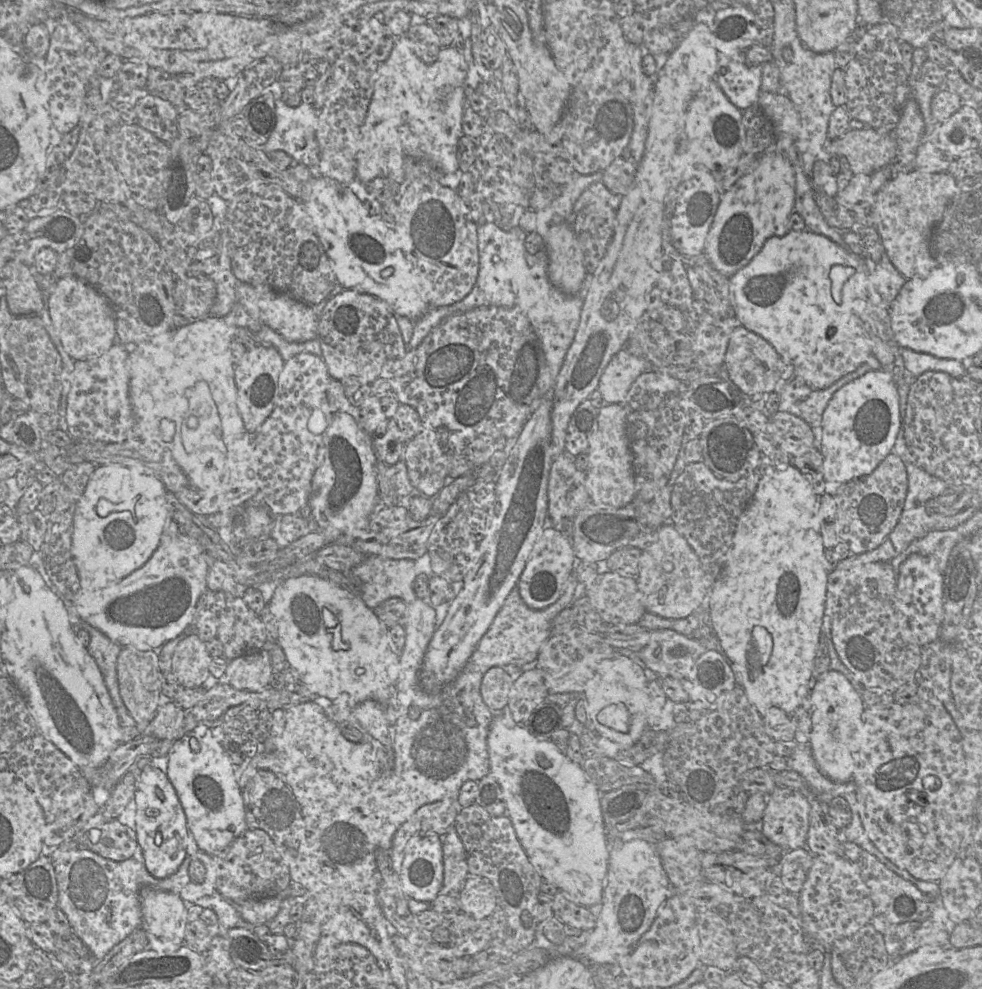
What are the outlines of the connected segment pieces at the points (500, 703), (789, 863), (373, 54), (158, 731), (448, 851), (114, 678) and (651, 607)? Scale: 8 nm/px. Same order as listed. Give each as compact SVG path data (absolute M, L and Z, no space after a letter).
M494 666L484 674L480 692L483 701L492 710L500 712L507 708L513 677L502 667Z
M805 847L784 852L780 877L789 893L800 894L812 864L813 855Z
M371 17L359 23L354 45L364 56L380 63L389 57L396 39L382 21Z
M165 700L158 707L149 725L149 734L161 741L175 741L181 736L184 709L174 700Z
M452 829L442 837L444 879L441 894L456 894L460 892L464 882L470 876L466 860L466 850L457 834Z
M73 615L72 626L77 622L81 622L81 628L86 629L90 635L90 643L87 647L88 652L96 661L103 675L106 687L116 708L121 727L136 726L135 720L127 710L119 691L117 659L122 647L94 626L81 621Z
M671 523L659 529L656 540L641 551L638 591L647 612L666 619L683 619L706 605L708 592L699 558Z

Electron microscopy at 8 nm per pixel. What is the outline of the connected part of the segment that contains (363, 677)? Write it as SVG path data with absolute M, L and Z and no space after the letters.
M300 575L282 581L268 607L276 621L277 645L283 650L290 667L297 671L300 683L316 698L326 698L333 704L347 704L354 708L368 699L385 705L392 697L400 673L400 653L391 641L390 629L373 609L366 606L360 595L325 578Z

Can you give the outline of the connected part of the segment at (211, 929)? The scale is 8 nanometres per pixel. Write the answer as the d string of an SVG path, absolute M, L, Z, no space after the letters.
M190 905L187 911L185 944L198 953L206 953L212 940L223 932L217 915L208 908Z

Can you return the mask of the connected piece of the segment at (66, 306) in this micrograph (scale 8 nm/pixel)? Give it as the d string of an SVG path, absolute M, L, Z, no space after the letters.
M76 276L58 279L54 292L49 296L49 314L64 350L75 361L98 357L116 343L116 324L109 301Z

